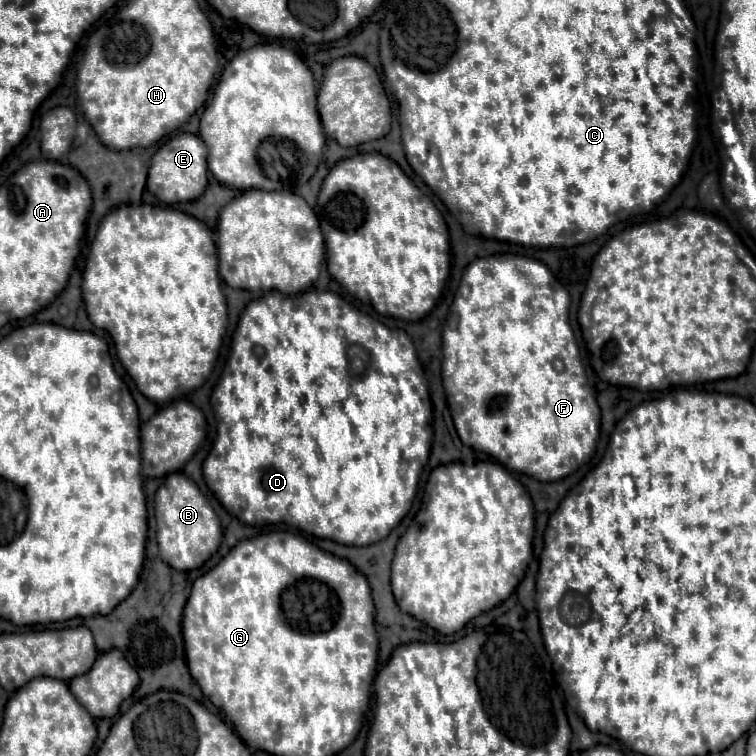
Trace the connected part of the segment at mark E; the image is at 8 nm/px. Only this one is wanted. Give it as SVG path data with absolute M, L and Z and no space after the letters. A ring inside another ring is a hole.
M189 132L177 134L171 140L167 140L151 158L147 190L155 194L161 202L177 204L195 200L203 194L205 186L207 186L207 146L199 136Z

